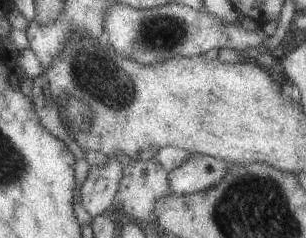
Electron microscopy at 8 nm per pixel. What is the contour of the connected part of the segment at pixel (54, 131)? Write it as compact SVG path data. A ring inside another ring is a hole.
M43 73L32 78L31 95L27 99L32 103L37 114L37 121L41 127L53 137L60 139L69 149L76 160L85 159L85 153L71 139L69 133L62 126L56 103L52 99L52 93L47 85L47 78Z

